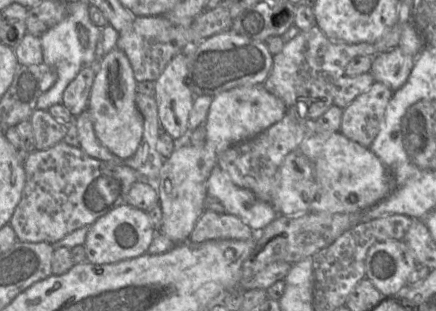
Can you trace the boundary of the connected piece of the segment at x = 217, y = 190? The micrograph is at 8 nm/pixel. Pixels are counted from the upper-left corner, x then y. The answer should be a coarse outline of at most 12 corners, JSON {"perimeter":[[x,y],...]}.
{"perimeter":[[218,165],[207,194],[255,233],[279,215],[270,203],[235,185]]}

